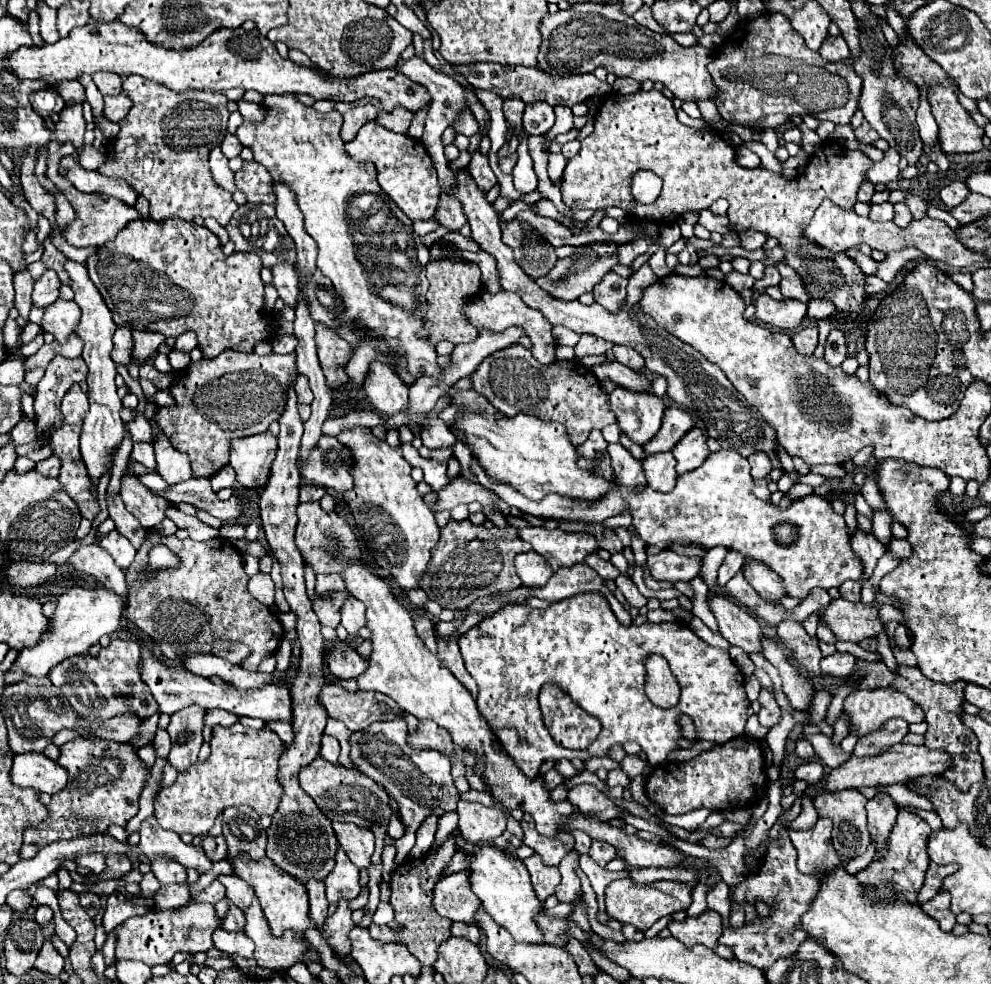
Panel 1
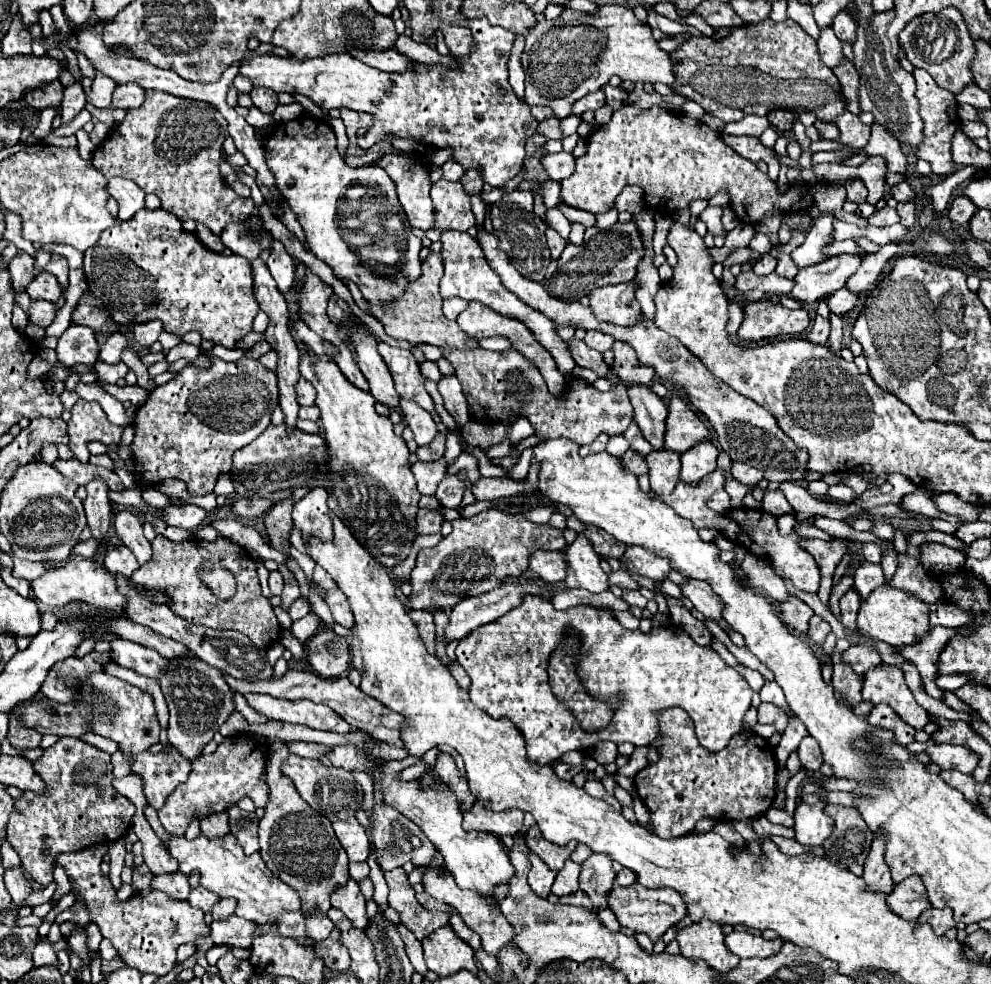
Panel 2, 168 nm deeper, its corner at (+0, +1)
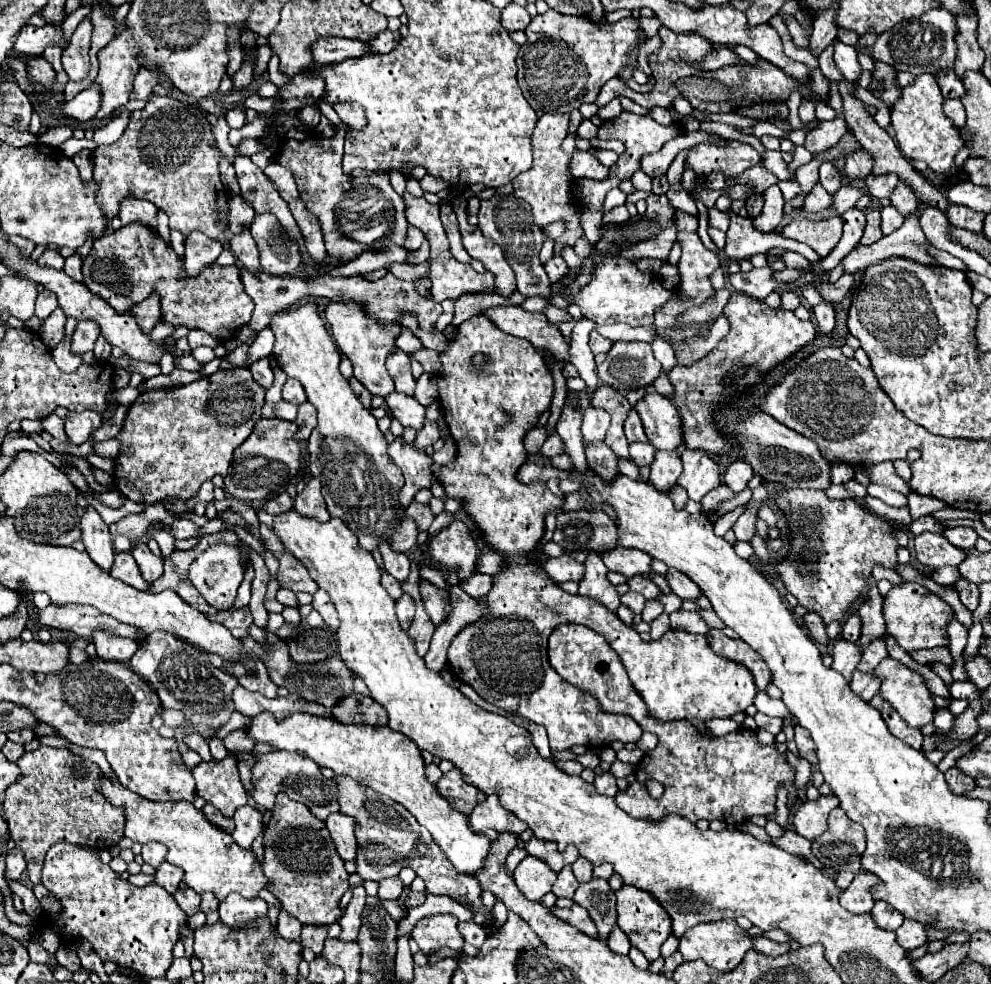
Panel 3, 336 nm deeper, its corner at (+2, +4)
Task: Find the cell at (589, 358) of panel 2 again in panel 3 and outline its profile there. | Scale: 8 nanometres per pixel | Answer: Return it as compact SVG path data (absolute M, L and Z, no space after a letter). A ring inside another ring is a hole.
M498 305L486 309L482 315L504 333L528 339L536 349L548 349L558 361L568 361L570 347L556 325L548 323L544 313L530 313L514 305Z

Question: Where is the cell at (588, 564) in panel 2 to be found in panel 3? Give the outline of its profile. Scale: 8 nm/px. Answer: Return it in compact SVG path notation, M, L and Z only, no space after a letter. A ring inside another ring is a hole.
M588 555L586 561L586 577L580 581L580 595L584 597L592 597L596 601L600 601L604 607L608 607L610 611L618 611L620 607L620 595L616 591L616 587L608 581L608 569L602 563L602 559L598 555Z

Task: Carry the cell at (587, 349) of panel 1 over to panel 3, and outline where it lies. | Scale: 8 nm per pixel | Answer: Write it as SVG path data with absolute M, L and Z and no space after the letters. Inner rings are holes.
M592 331L592 333L590 333L590 349L592 349L594 355L598 355L598 353L608 353L610 347L612 347L612 341L610 341L610 339L602 337L598 331Z

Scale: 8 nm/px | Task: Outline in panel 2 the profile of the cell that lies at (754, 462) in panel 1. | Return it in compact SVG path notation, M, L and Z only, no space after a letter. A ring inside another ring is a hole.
M744 462L732 464L732 476L734 476L738 482L746 484L746 486L756 486L756 484L764 478L762 470L756 470L756 468L752 468L752 466L746 466Z

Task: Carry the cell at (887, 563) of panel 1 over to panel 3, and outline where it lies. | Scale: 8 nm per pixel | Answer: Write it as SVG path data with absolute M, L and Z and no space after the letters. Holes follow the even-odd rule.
M922 533L914 537L914 545L916 545L918 561L932 569L940 569L946 565L956 567L960 565L960 561L964 561L964 555L966 555L952 543L946 543L946 539L936 533Z

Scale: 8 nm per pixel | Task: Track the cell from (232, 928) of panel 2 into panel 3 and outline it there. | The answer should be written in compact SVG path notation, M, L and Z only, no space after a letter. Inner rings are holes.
M228 895L228 899L224 899L218 907L220 911L220 919L228 925L228 927L246 927L250 919L256 919L260 915L268 913L268 905L262 899L244 899L242 895Z

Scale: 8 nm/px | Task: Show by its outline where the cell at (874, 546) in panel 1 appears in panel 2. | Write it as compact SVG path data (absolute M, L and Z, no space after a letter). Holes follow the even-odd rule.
M860 562L854 572L854 588L860 594L860 598L866 598L874 588L884 584L884 572L880 564L872 562Z

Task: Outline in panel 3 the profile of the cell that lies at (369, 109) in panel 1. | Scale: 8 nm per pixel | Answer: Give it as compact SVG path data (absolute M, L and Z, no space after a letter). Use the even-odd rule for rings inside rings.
M336 103L334 111L342 119L342 123L350 129L362 129L366 125L364 107L358 105L358 103Z

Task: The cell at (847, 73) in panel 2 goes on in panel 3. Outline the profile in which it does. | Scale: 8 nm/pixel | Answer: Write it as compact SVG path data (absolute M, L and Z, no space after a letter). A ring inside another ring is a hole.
M842 81L842 83L838 83L838 87L840 87L840 93L842 93L842 97L844 97L844 117L846 117L846 123L848 123L848 127L852 127L856 141L874 157L874 173L876 173L876 175L896 173L904 183L908 183L908 185L912 187L912 191L916 193L916 197L918 197L920 203L930 205L930 207L936 207L936 209L940 209L942 213L946 213L946 211L948 211L948 205L950 205L948 199L946 199L946 195L942 195L936 187L932 187L932 185L910 165L910 161L904 159L904 155L900 153L898 145L892 141L892 137L890 137L882 127L876 125L874 117L870 117L870 115L866 113L864 103L852 97L852 87L854 87L854 83Z

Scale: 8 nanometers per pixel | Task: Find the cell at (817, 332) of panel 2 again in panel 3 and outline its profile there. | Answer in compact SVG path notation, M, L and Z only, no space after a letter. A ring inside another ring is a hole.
M820 303L812 307L814 321L822 333L830 333L834 329L834 307L832 303Z

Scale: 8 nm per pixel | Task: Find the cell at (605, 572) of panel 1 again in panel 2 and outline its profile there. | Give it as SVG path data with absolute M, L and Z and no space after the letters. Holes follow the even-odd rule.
M616 570L608 574L608 584L616 584L620 588L630 588L630 590L638 590L638 582L624 570Z

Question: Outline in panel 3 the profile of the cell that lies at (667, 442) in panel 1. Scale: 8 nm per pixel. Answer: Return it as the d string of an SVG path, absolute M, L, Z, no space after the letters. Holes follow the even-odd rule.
M738 291L732 293L728 305L724 307L724 317L730 323L730 331L706 357L688 367L678 365L670 371L670 381L676 389L674 405L682 417L684 445L710 455L728 455L732 451L732 441L720 433L714 413L730 407L730 403L736 403L736 399L746 395L754 385L762 383L762 375L788 361L818 335L814 323L796 319L792 311L770 309L764 301Z

